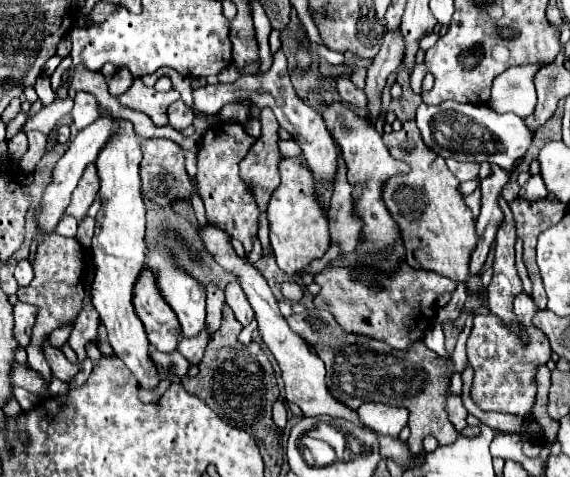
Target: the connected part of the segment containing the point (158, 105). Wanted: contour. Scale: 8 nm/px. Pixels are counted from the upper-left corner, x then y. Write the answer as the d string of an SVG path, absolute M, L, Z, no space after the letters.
M135 79L131 89L119 97L125 107L147 113L155 125L167 125L167 107L179 99L179 91L171 89L167 93L159 93L153 87L143 85L141 79Z

